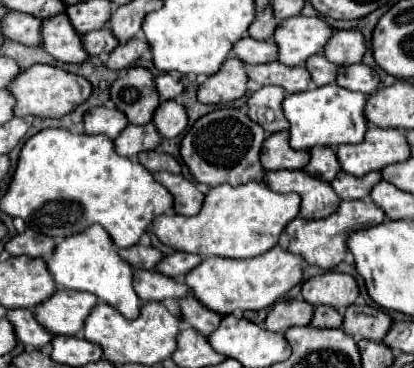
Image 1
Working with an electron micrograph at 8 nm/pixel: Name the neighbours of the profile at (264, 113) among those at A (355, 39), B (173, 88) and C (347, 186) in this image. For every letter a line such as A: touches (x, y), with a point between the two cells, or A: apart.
A: apart
B: apart
C: apart

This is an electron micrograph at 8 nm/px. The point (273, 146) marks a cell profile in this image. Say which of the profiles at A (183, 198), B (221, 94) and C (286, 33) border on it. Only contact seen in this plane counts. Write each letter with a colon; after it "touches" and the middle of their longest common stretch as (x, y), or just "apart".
A: apart
B: apart
C: apart

